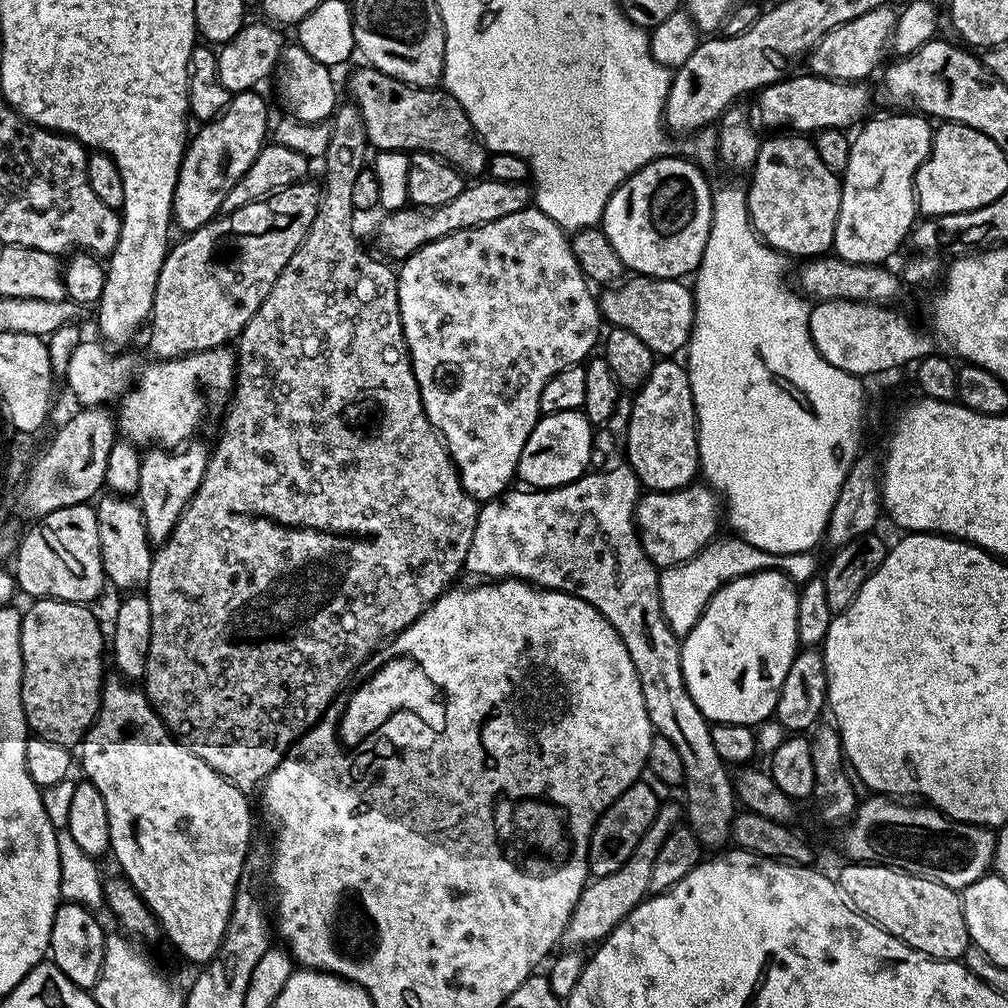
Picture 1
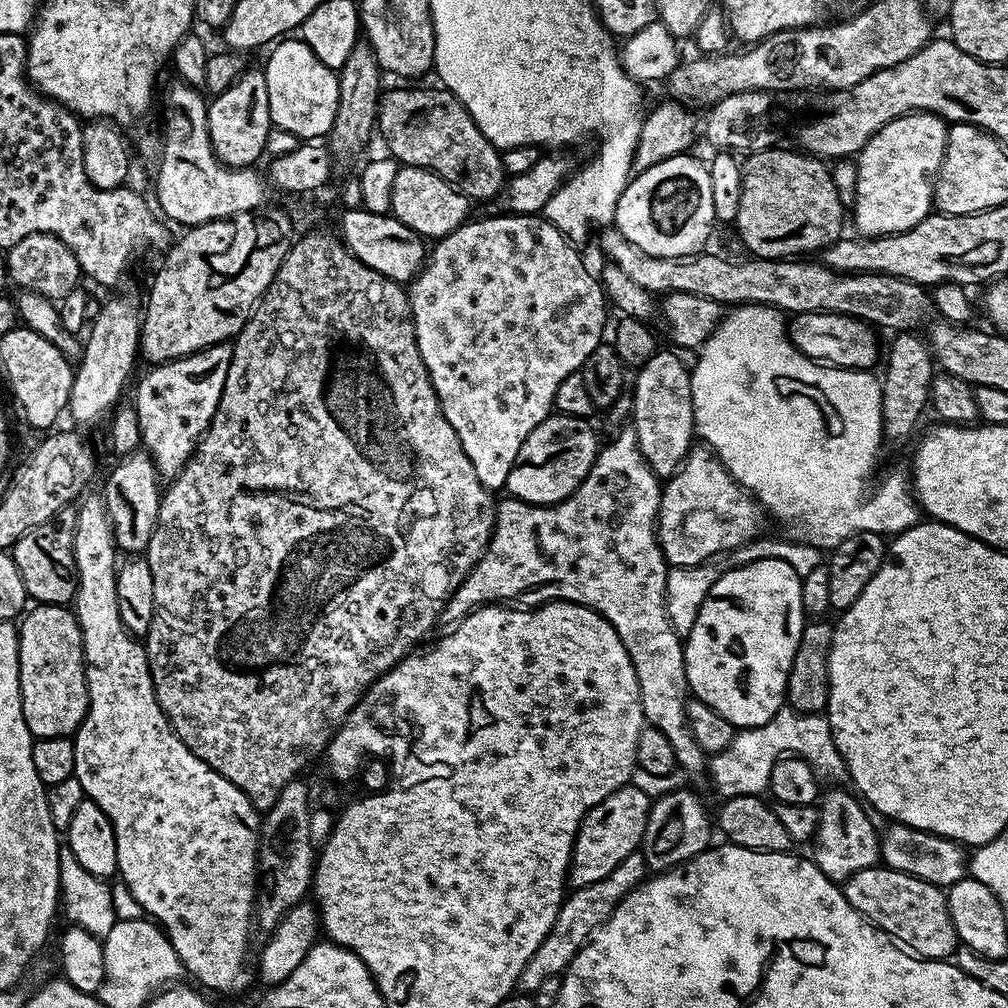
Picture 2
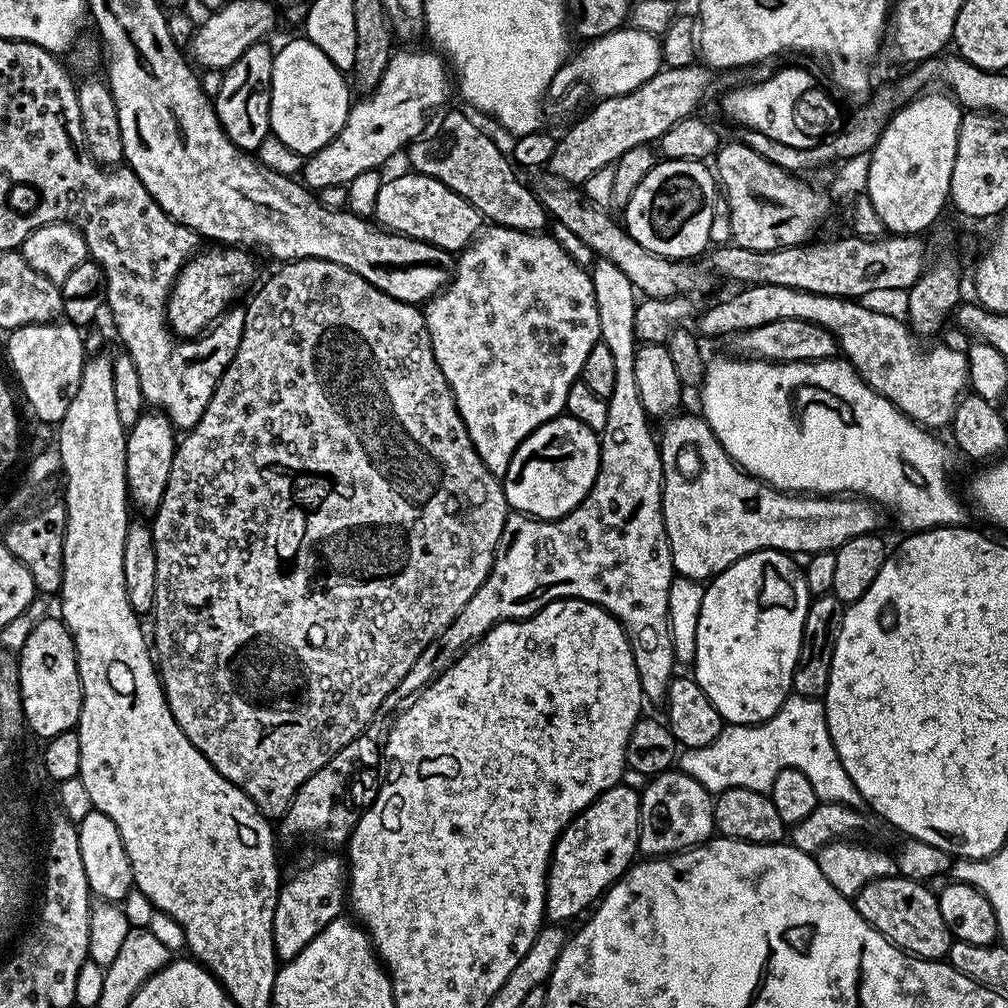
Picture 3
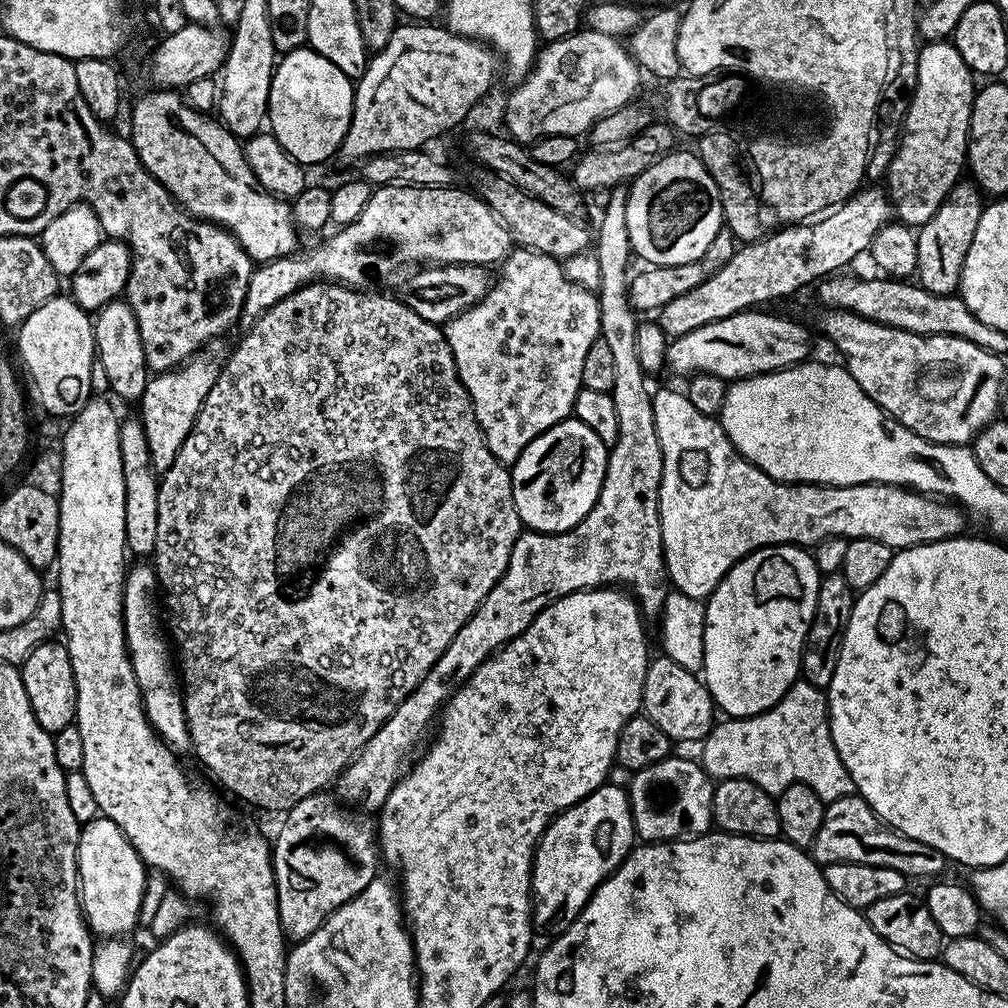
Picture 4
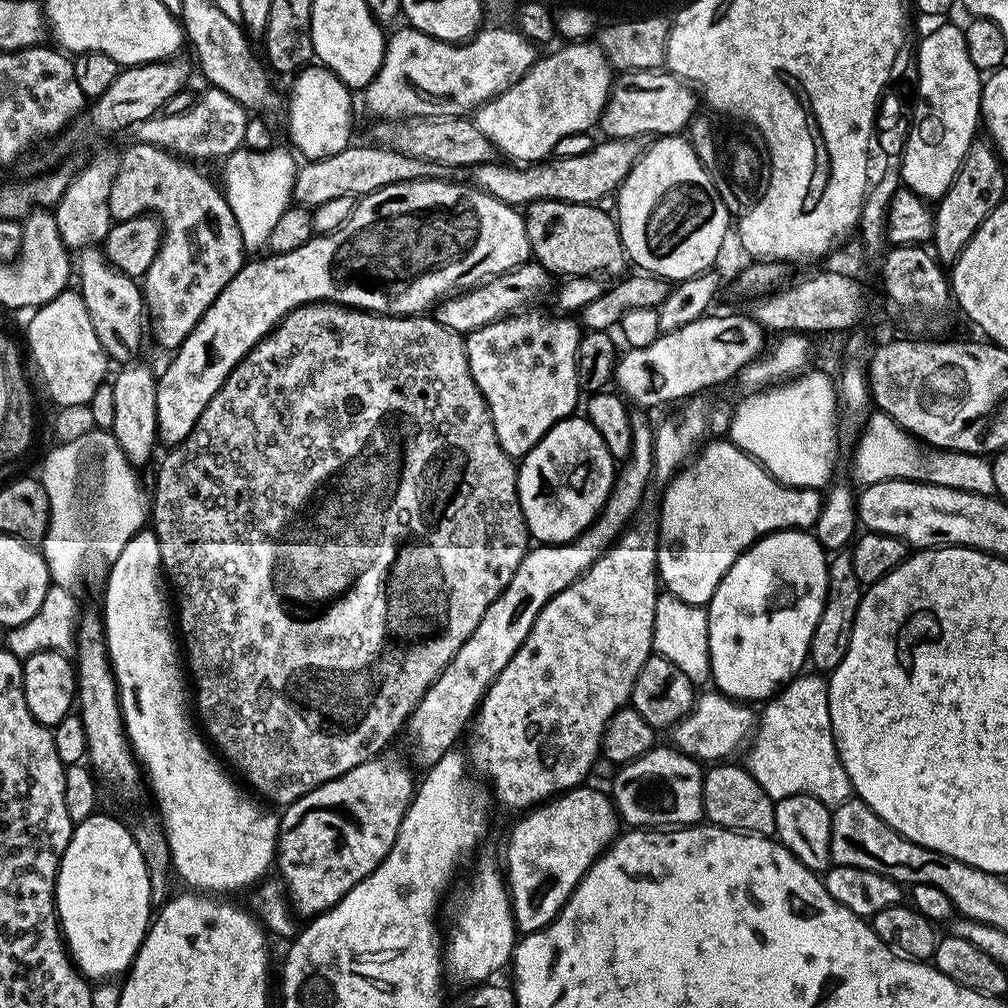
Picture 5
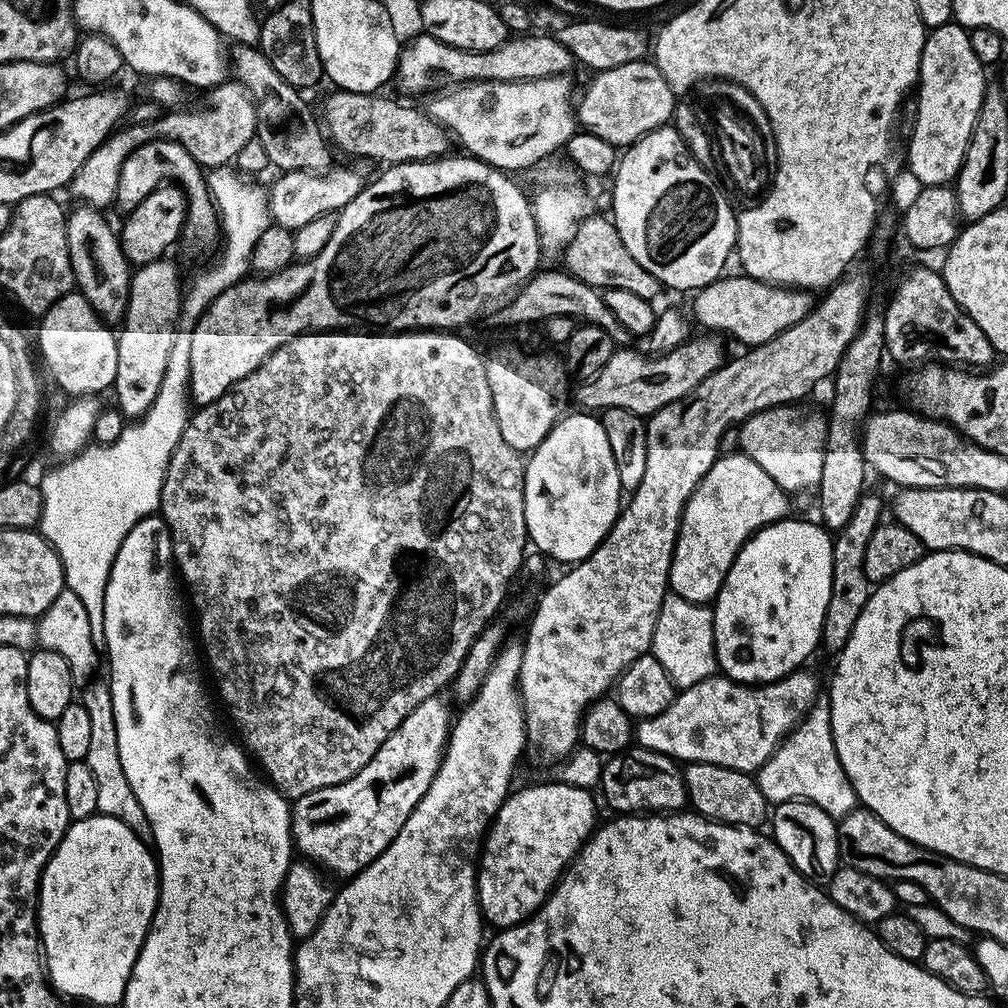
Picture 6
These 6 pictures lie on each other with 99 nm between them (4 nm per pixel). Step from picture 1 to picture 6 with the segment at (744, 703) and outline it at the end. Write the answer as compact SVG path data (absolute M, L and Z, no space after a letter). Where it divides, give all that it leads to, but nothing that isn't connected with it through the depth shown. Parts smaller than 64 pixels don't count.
M792 519L767 524L748 538L728 568L724 585L714 601L712 629L716 663L723 675L740 684L781 680L797 671L803 665L800 663L821 643L822 618L826 618L826 602L830 602L832 585L833 537L819 523Z

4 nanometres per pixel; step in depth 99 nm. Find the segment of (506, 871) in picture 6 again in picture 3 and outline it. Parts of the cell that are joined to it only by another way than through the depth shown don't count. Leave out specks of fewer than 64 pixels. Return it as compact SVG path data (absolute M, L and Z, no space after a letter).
M621 782L574 816L552 848L544 915L552 922L583 917L628 871L640 847L640 792Z

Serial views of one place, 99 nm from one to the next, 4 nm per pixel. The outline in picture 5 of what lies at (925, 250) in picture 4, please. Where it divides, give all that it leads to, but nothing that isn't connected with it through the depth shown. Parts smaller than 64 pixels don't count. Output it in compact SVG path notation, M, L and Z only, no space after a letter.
M977 138L968 148L962 166L950 182L946 194L940 197L934 208L934 230L930 241L931 251L941 265L951 266L962 254L962 250L974 238L974 234L986 222L986 218L1005 199L1004 196L1005 161L987 139Z

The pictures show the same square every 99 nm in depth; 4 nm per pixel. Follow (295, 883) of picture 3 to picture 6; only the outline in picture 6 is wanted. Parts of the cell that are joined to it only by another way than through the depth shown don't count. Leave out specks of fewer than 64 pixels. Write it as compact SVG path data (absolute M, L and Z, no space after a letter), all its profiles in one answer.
M437 694L414 706L414 710L410 710L410 714L402 718L398 730L394 730L394 734L390 734L390 738L382 742L378 754L374 754L374 758L370 758L370 762L366 762L366 766L362 766L362 770L358 770L354 778L326 786L322 790L314 790L294 801L290 808L292 838L295 851L303 859L319 866L325 873L333 872L336 876L351 878L370 866L370 862L374 862L374 858L378 858L382 850L386 850L386 846L394 842L398 830L406 826L406 818L410 818L414 806L418 806L426 790L430 790L430 782L434 782L434 774L438 772L444 749L448 747L448 733L454 723L454 712L448 709L448 704L442 697L443 695Z

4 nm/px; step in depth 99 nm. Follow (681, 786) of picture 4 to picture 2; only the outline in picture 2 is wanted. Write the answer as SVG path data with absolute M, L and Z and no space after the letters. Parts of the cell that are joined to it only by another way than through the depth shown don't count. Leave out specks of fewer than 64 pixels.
M668 792L652 800L652 809L646 822L642 851L644 860L653 873L667 872L678 864L686 864L713 843L708 829L708 812L692 792Z

